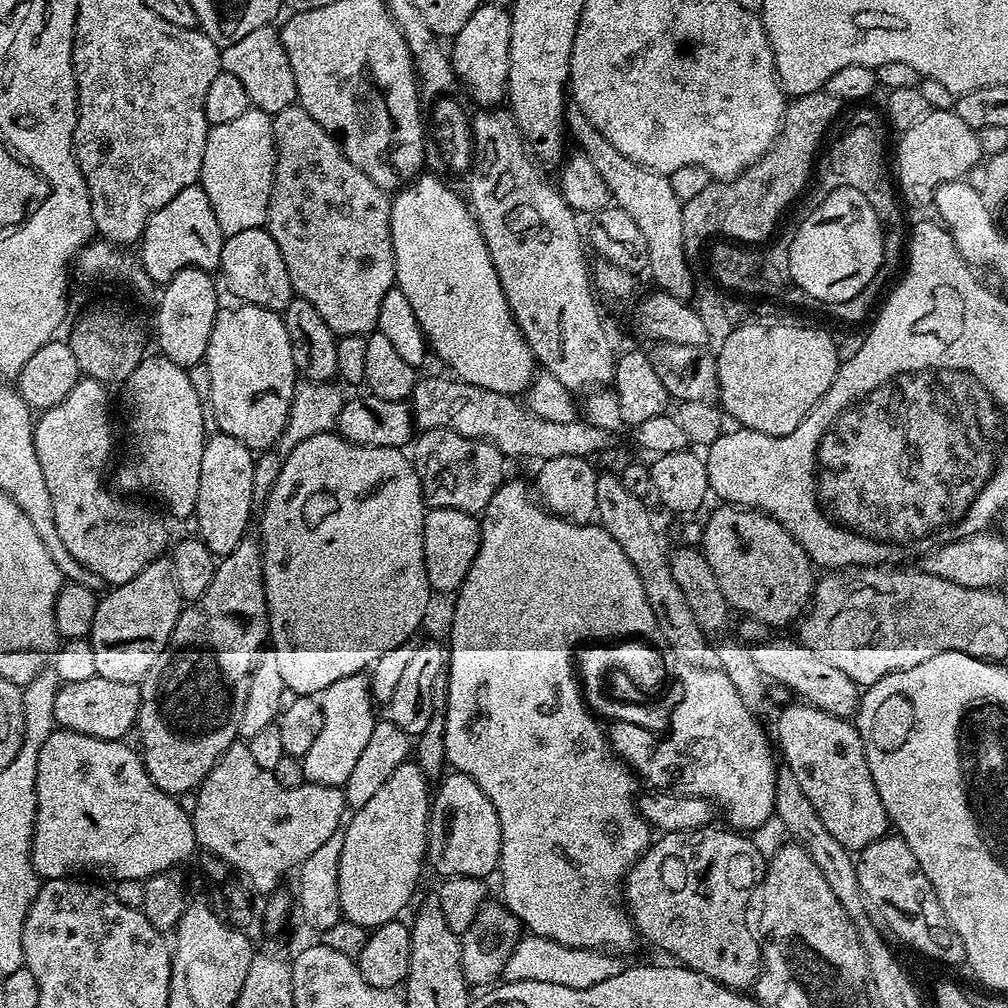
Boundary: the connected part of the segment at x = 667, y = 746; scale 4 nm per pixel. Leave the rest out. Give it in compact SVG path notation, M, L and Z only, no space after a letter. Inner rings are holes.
M692 666L688 673L684 676L684 689L680 692L680 701L674 704L672 711L672 721L669 724L667 732L663 733L662 738L652 748L652 753L649 754L644 748L628 748L622 752L623 759L630 762L631 767L635 769L641 777L645 776L649 780L651 787L656 790L671 790L680 792L684 796L697 796L698 798L706 798L712 801L717 809L724 811L724 816L727 827L732 830L739 830L744 834L752 834L755 828L760 828L769 819L773 819L776 807L774 806L774 790L776 789L776 769L778 767L778 756L774 751L773 741L770 739L770 732L763 728L762 725L756 721L756 716L753 709L742 698L742 694L738 694L738 690L734 690L734 682L730 682L730 678L718 666L711 666L712 668L700 668L704 666Z

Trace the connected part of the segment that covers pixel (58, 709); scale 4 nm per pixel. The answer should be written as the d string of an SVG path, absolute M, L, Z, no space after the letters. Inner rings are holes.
M95 676L86 682L61 683L54 698L54 718L65 732L77 732L103 740L121 741L136 726L140 709L140 686L130 682L110 682Z

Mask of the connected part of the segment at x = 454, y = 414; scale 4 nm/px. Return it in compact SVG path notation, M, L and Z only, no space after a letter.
M451 375L428 376L417 379L410 397L412 419L420 430L449 428L472 440L485 440L505 458L529 456L535 462L563 456L595 457L605 448L613 447L613 433L590 425L583 418L546 420L520 404L515 395L486 390L482 386L467 384Z

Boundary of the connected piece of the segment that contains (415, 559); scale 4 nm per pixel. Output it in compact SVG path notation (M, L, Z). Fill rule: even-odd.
M335 431L314 434L294 446L292 452L284 456L278 478L268 495L263 497L264 509L259 509L260 562L264 567L264 597L268 603L268 635L271 651L278 658L278 671L282 674L285 688L296 692L297 696L313 696L326 690L338 678L355 676L371 669L377 658L386 650L401 648L409 643L412 635L420 628L420 612L428 608L428 599L434 596L428 587L428 575L422 570L424 562L424 513L426 501L420 491L416 467L411 459L399 448L369 448L367 444L351 444Z

